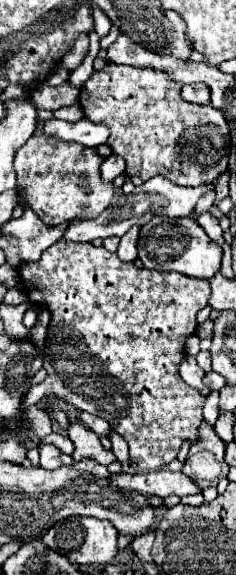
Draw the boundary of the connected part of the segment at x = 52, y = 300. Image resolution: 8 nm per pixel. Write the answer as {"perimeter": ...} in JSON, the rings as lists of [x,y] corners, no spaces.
{"perimeter":[[[59,239],[53,247],[45,249],[41,259],[39,261],[29,261],[29,263],[21,263],[19,265],[19,287],[25,291],[27,299],[35,305],[45,305],[51,313],[51,323],[49,323],[49,329],[47,329],[47,339],[45,339],[45,349],[43,349],[43,367],[47,369],[47,379],[39,385],[33,385],[31,391],[27,393],[25,397],[25,403],[27,405],[35,405],[39,403],[41,397],[57,397],[81,411],[89,411],[97,417],[103,417],[111,427],[113,431],[117,431],[129,445],[129,451],[131,451],[131,461],[137,463],[139,469],[143,471],[155,471],[155,469],[161,469],[163,465],[171,463],[179,449],[181,449],[181,443],[183,441],[195,441],[197,439],[197,427],[199,423],[203,421],[203,403],[205,399],[201,397],[201,393],[193,387],[189,387],[177,373],[177,367],[179,367],[179,361],[185,357],[185,341],[189,335],[195,333],[197,329],[197,313],[199,309],[203,309],[209,301],[209,295],[211,295],[211,289],[209,289],[209,281],[207,279],[189,279],[187,275],[177,275],[173,271],[149,271],[149,269],[139,269],[135,267],[133,263],[121,263],[119,257],[115,253],[109,253],[105,247],[95,247],[91,243],[73,243],[73,241],[65,241],[65,239]]]}

